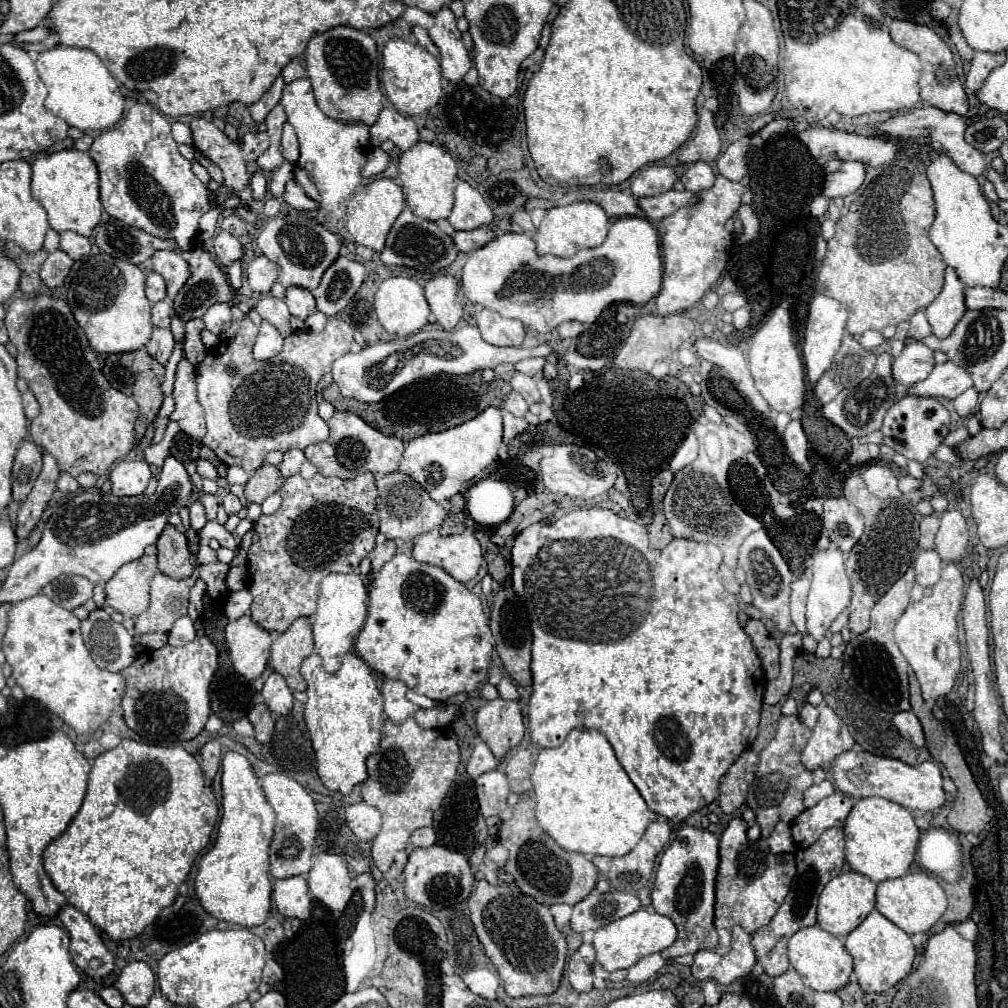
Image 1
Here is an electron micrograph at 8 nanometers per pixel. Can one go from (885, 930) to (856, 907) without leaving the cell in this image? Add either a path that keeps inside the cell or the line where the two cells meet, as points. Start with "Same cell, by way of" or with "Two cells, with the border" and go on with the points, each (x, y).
Two cells, with the border (846, 936), (852, 930), (855, 930), (866, 919), (866, 916), (875, 909)

